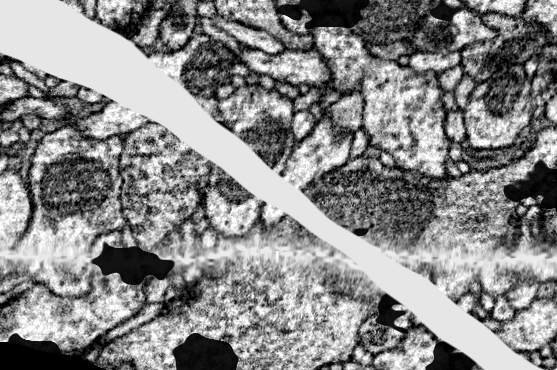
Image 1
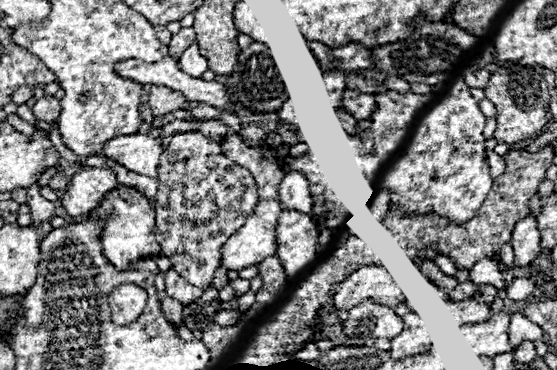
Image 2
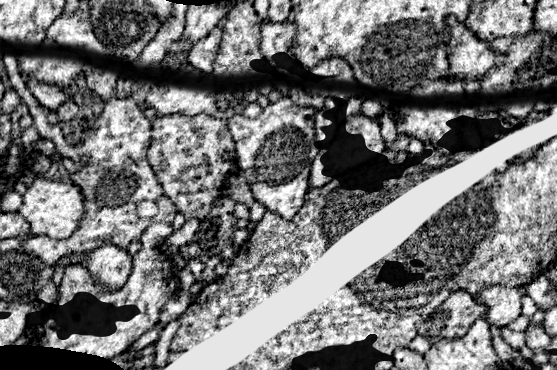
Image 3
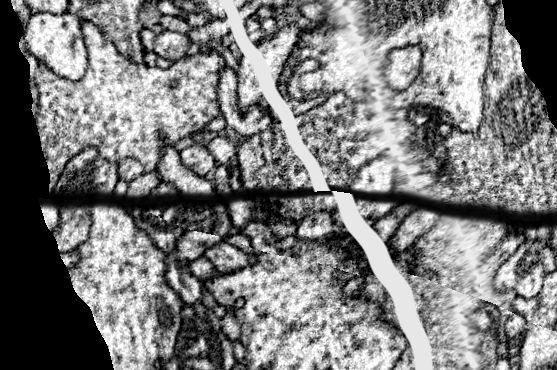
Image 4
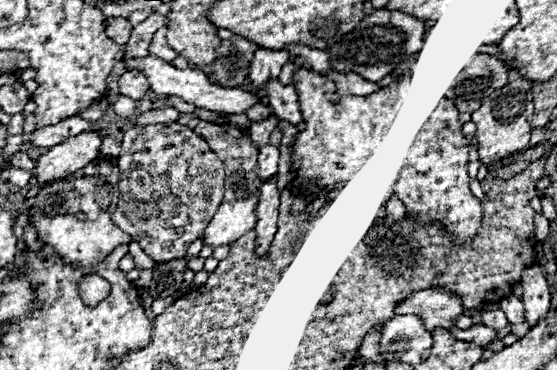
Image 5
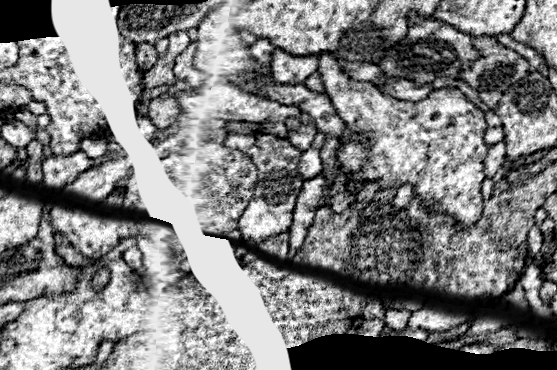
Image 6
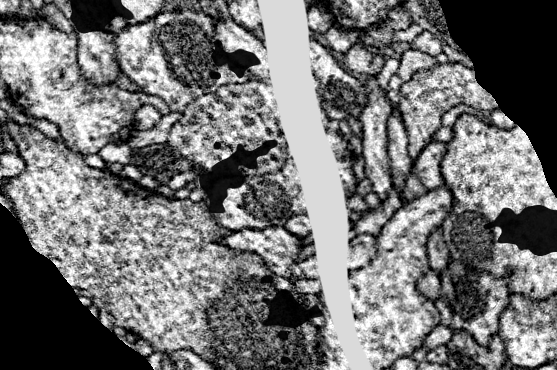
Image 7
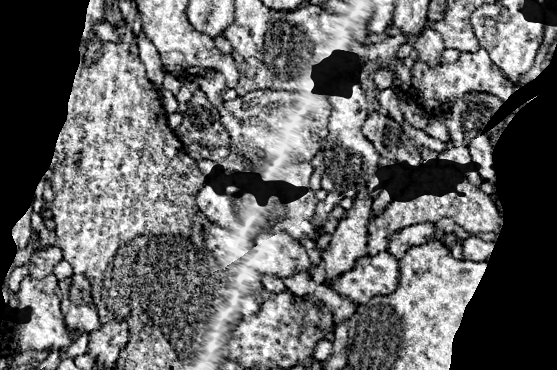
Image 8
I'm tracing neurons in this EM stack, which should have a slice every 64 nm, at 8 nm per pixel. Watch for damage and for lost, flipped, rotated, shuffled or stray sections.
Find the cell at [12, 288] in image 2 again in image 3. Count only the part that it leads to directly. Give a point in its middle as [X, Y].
[52, 207]

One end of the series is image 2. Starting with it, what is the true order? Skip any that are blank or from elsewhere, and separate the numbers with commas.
2, 4, 5, 6, 7, 1, 8, 3

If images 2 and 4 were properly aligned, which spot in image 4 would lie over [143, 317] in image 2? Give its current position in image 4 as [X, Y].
[420, 79]

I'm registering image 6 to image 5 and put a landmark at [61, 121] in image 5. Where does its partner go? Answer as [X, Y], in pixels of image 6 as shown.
[71, 160]

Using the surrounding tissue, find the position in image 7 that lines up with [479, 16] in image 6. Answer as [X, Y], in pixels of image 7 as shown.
[516, 328]

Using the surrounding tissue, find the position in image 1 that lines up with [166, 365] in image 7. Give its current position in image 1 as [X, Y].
[364, 349]

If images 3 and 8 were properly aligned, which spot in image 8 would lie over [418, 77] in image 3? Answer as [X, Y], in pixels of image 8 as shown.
[351, 357]

